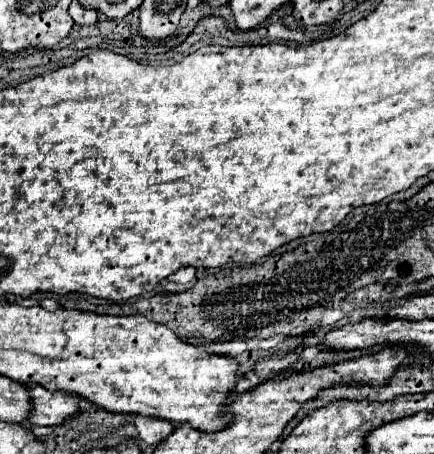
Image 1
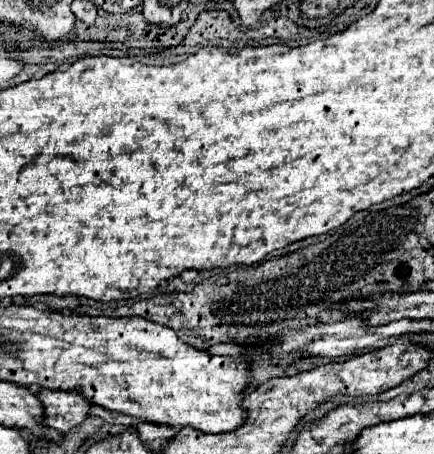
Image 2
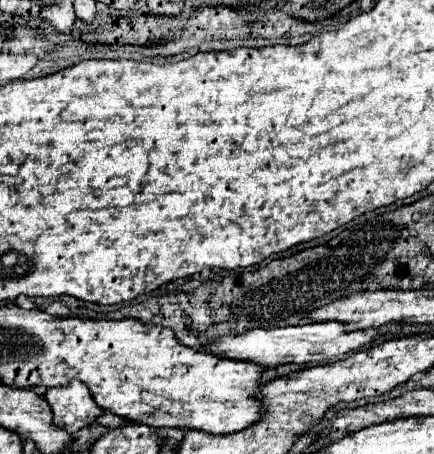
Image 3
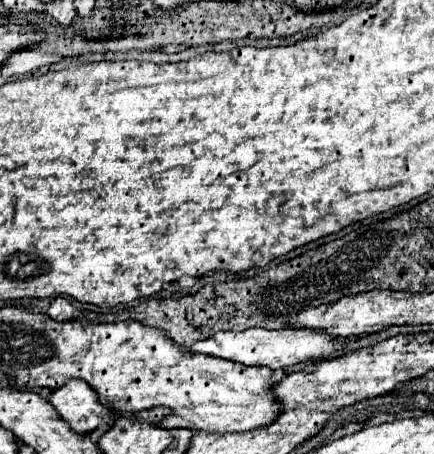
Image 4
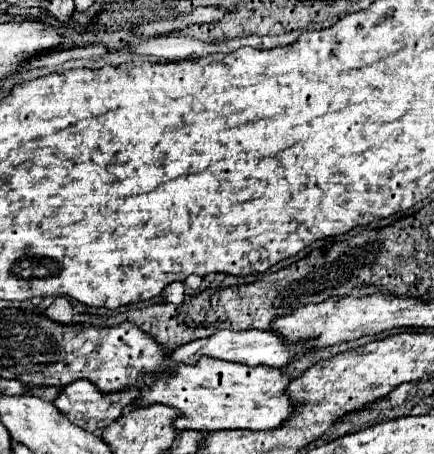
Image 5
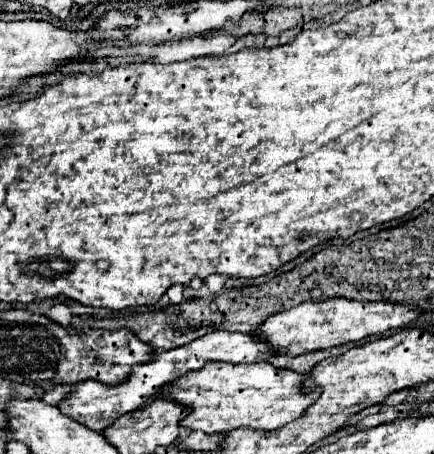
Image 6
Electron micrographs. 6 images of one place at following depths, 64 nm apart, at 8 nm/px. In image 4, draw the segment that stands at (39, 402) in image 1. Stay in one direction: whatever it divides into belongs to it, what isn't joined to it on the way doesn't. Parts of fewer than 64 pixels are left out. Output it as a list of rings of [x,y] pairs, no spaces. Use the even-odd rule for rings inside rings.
[[[68,380],[62,388],[52,392],[50,402],[76,432],[92,432],[102,422],[114,420],[114,410],[100,404],[98,396],[84,380]]]

